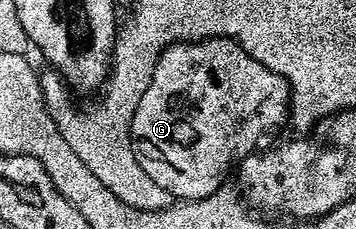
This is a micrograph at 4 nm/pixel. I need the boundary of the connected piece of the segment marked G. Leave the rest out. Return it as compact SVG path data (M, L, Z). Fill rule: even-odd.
M216 37L213 39L199 39L196 41L186 41L183 43L170 43L168 47L162 51L157 59L157 64L153 70L151 81L147 85L147 89L143 93L143 97L139 97L139 105L135 109L135 113L131 117L131 129L129 130L129 142L133 148L133 156L139 161L139 165L146 174L150 184L154 183L161 191L166 191L172 198L177 201L192 201L194 199L207 198L222 190L221 182L225 179L225 174L234 166L235 160L240 161L246 155L252 155L258 150L261 138L268 131L273 131L280 125L284 119L288 120L289 114L289 83L279 73L275 73L267 65L260 63L255 57L248 55L241 45L233 39L224 37Z

